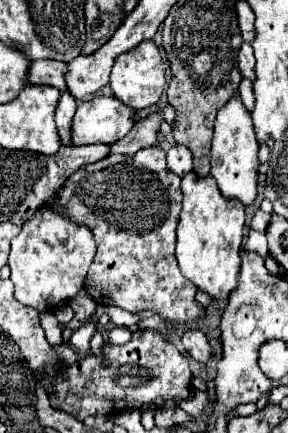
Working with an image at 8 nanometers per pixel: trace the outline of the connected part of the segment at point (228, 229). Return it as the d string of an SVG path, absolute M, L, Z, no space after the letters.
M187 173L181 181L183 209L177 225L177 261L185 279L193 281L199 291L209 293L213 299L227 299L237 287L239 273L239 251L243 239L245 205L237 199L221 195L213 177L197 177Z

